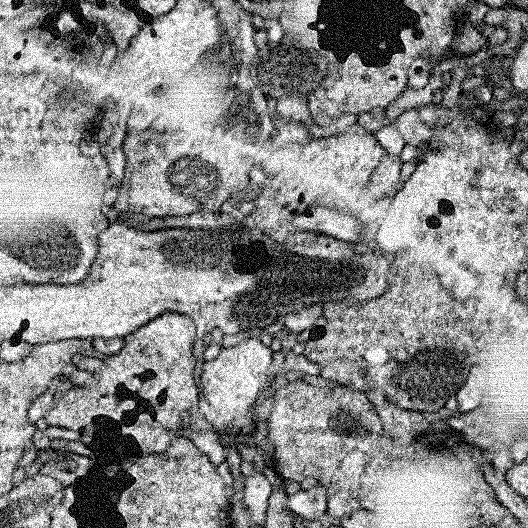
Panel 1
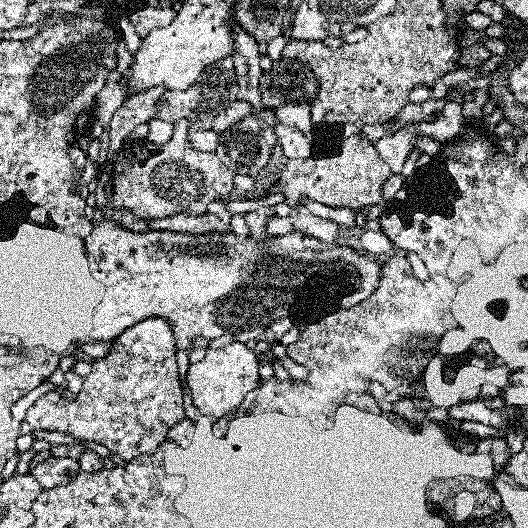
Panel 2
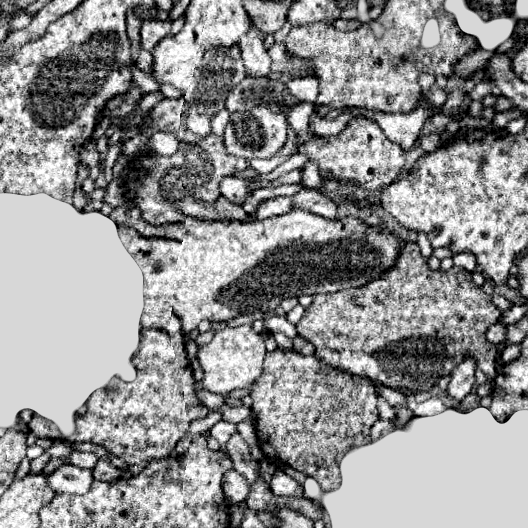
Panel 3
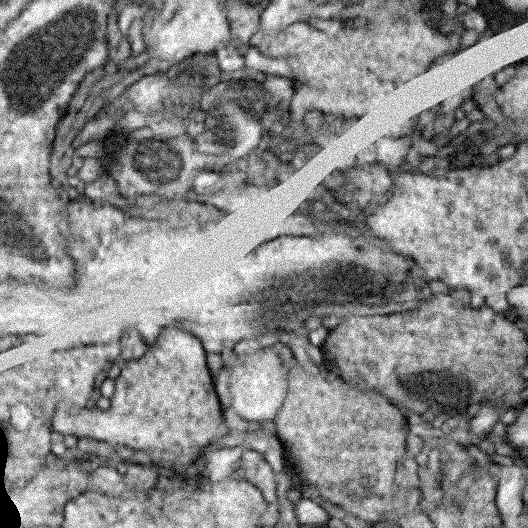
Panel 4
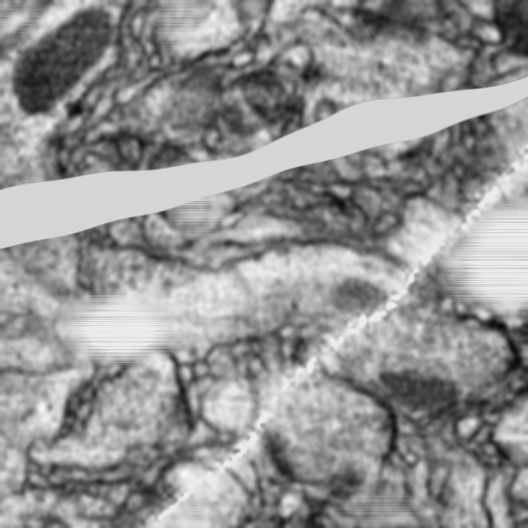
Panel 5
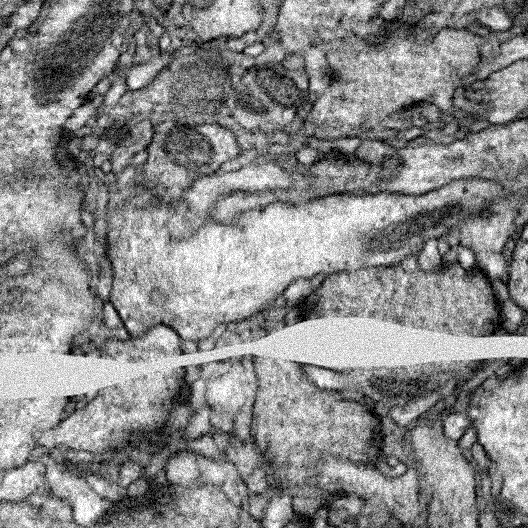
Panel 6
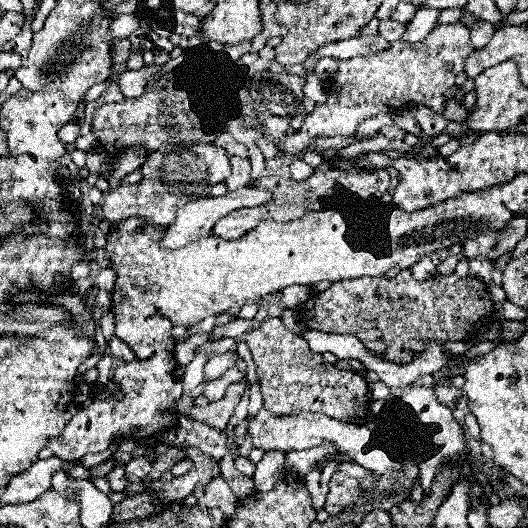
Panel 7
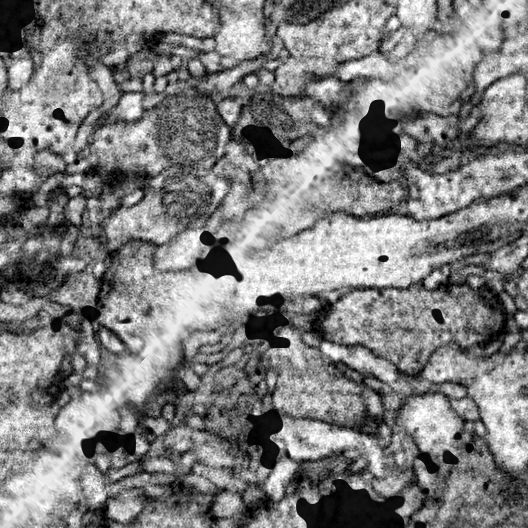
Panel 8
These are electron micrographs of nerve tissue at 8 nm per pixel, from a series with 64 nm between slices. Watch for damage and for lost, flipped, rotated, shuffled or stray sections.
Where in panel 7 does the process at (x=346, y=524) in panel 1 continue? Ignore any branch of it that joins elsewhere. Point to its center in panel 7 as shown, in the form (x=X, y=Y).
(x=377, y=522)

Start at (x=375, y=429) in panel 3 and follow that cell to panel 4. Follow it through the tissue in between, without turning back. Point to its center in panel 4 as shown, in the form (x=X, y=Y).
(x=407, y=470)

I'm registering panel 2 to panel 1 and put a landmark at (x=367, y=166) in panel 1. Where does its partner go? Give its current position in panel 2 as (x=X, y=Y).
(x=369, y=178)

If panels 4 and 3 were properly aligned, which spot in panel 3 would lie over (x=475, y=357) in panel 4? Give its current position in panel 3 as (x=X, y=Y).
(x=444, y=322)

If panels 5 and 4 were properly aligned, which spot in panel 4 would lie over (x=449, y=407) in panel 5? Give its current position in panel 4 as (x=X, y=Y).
(x=463, y=406)

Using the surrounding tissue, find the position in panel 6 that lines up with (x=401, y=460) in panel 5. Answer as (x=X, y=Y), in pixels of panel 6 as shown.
(x=390, y=470)

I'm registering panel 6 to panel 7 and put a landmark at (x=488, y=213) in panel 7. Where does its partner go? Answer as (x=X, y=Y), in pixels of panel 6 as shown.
(x=493, y=195)

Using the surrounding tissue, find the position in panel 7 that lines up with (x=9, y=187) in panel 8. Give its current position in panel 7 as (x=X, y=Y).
(x=20, y=198)

